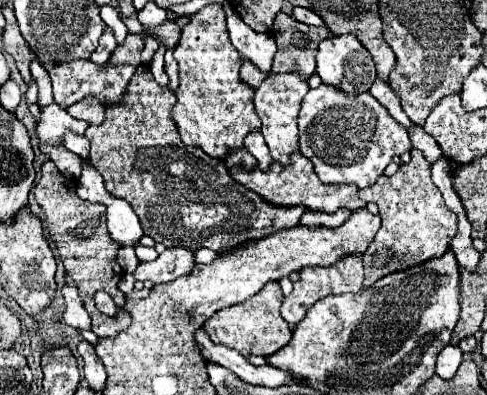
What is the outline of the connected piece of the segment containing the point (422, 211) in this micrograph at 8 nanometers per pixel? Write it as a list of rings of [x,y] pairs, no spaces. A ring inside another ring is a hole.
[[[413,149],[411,161],[401,165],[393,177],[381,175],[375,187],[367,187],[367,191],[359,191],[363,201],[373,201],[379,207],[381,229],[375,239],[369,243],[369,249],[363,253],[365,265],[365,287],[371,287],[377,279],[413,267],[415,263],[423,263],[431,257],[443,255],[449,247],[451,239],[457,233],[457,217],[447,209],[439,189],[431,181],[429,163],[423,159],[423,153]]]

